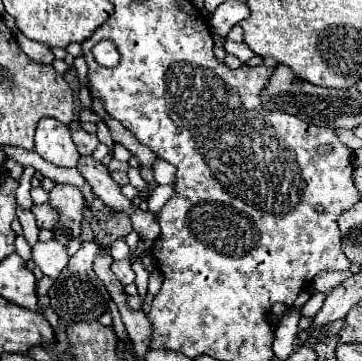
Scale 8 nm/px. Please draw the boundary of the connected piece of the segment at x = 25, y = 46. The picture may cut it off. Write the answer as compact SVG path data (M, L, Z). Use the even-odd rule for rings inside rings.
M17 34L17 42L19 42L21 50L23 50L31 60L35 60L35 62L39 62L39 64L51 64L51 62L55 60L55 56L53 56L53 52L51 52L49 46L43 46L43 44L39 44L39 42L31 42L31 40L25 38L23 34Z

